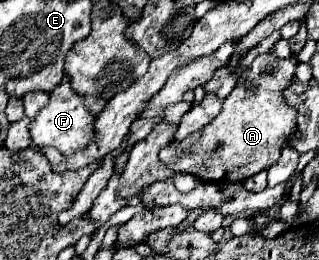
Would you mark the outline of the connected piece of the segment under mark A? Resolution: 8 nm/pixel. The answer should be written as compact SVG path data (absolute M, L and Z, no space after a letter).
M264 53L264 71L244 71L234 91L224 99L224 111L196 135L164 145L158 153L160 161L176 173L184 171L216 183L244 183L244 179L272 167L286 145L286 135L296 131L296 111L284 103L282 95L294 77L296 65L296 57L286 61Z

